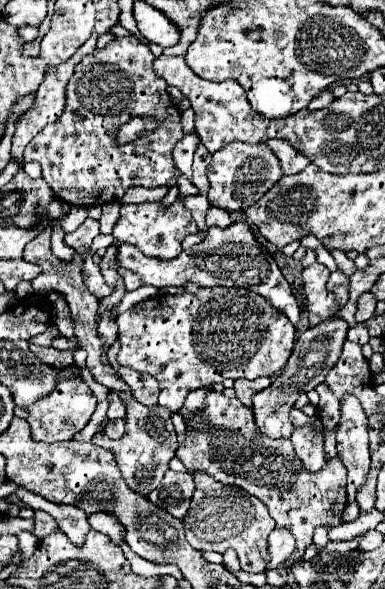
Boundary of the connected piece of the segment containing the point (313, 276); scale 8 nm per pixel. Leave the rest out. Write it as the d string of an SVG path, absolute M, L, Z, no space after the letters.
M320 262L302 270L302 284L306 294L306 310L308 310L310 326L320 324L324 318L328 320L340 308L336 304L336 298L332 296L332 290L326 288L328 276L330 276L328 268Z

